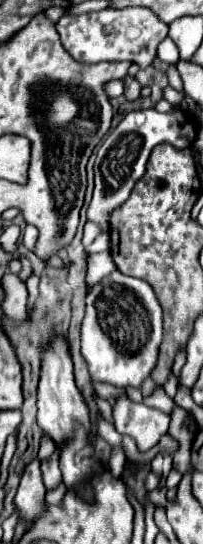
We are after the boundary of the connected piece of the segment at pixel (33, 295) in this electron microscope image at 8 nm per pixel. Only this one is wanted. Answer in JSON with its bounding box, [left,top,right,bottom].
[26,273,40,313]

